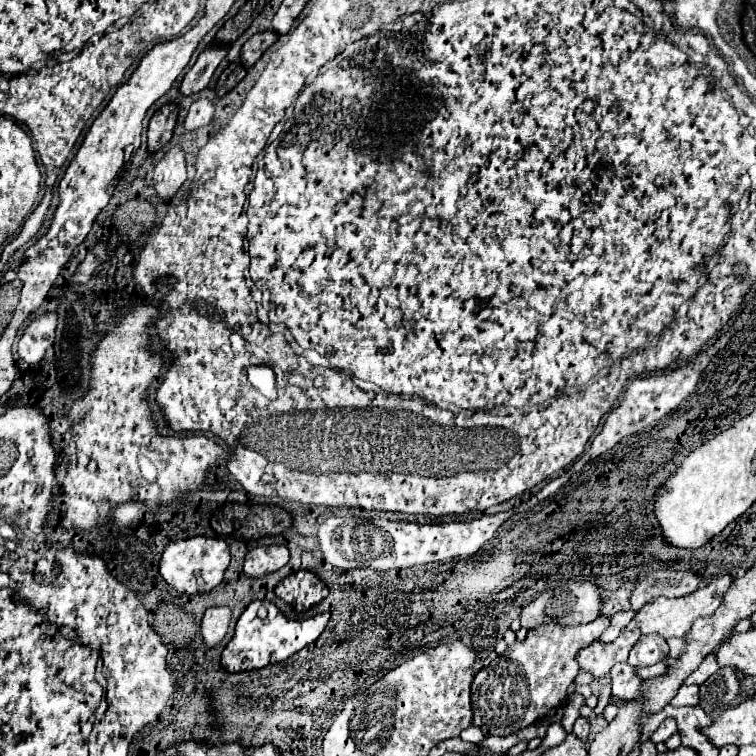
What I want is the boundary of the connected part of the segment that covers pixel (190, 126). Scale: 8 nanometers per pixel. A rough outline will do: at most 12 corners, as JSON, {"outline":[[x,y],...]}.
{"outline":[[197,99],[185,117],[185,131],[209,125],[213,103]]}

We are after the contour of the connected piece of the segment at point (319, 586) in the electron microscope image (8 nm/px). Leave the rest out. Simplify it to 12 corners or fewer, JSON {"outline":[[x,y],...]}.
{"outline":[[299,571],[275,587],[295,611],[307,611],[327,597],[311,571]]}

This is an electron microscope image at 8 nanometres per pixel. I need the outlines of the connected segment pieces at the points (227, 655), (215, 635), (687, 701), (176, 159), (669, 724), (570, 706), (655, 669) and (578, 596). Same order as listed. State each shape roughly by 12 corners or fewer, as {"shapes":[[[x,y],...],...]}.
{"shapes":[[[251,603],[223,649],[229,673],[279,663],[313,643],[329,613],[289,621]],[[211,607],[201,621],[207,647],[223,641],[231,621],[229,607]],[[681,685],[673,707],[699,703],[699,685]],[[181,147],[155,165],[153,185],[169,201],[185,183]],[[665,719],[651,735],[653,743],[667,741],[677,733],[673,719]],[[571,694],[565,703],[561,725],[571,733],[575,721],[581,717],[581,705],[585,698]],[[661,661],[652,666],[636,667],[645,680],[661,675],[668,665]],[[593,581],[549,589],[521,613],[521,625],[581,625],[601,615]]]}

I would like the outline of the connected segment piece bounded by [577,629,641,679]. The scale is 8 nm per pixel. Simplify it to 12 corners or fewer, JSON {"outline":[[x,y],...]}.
{"outline":[[623,631],[611,643],[595,641],[577,653],[581,671],[601,679],[641,631]]}

